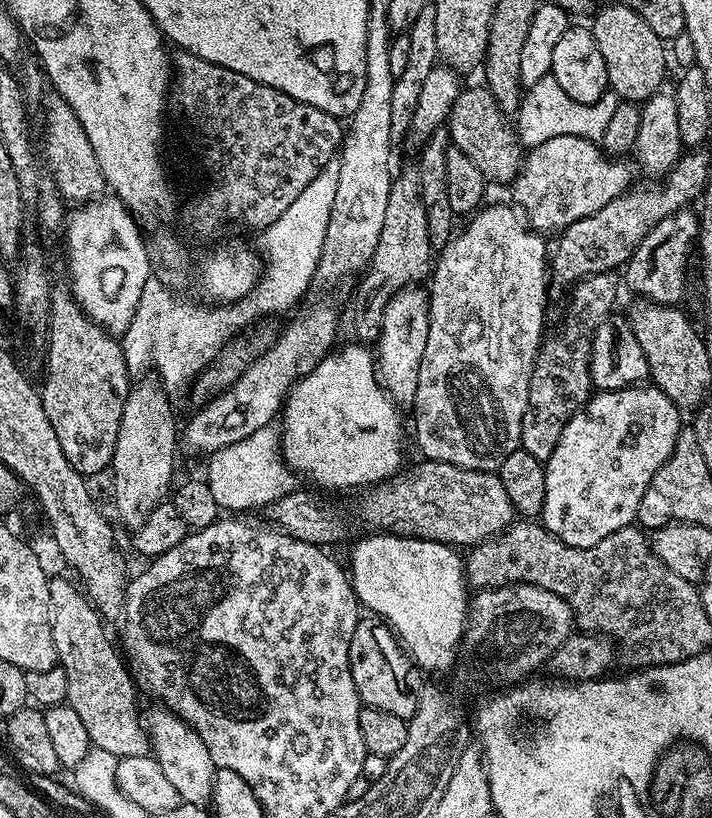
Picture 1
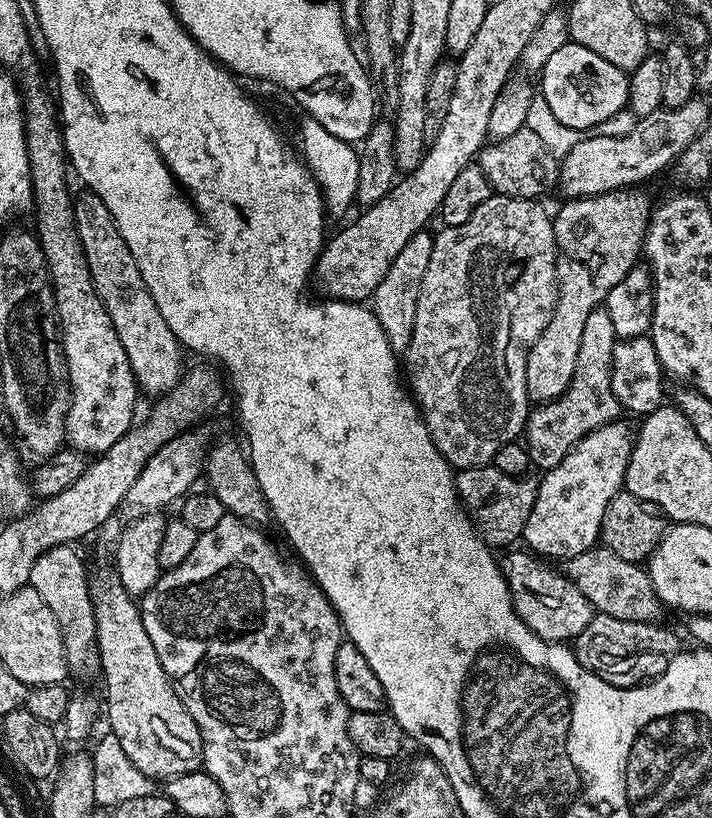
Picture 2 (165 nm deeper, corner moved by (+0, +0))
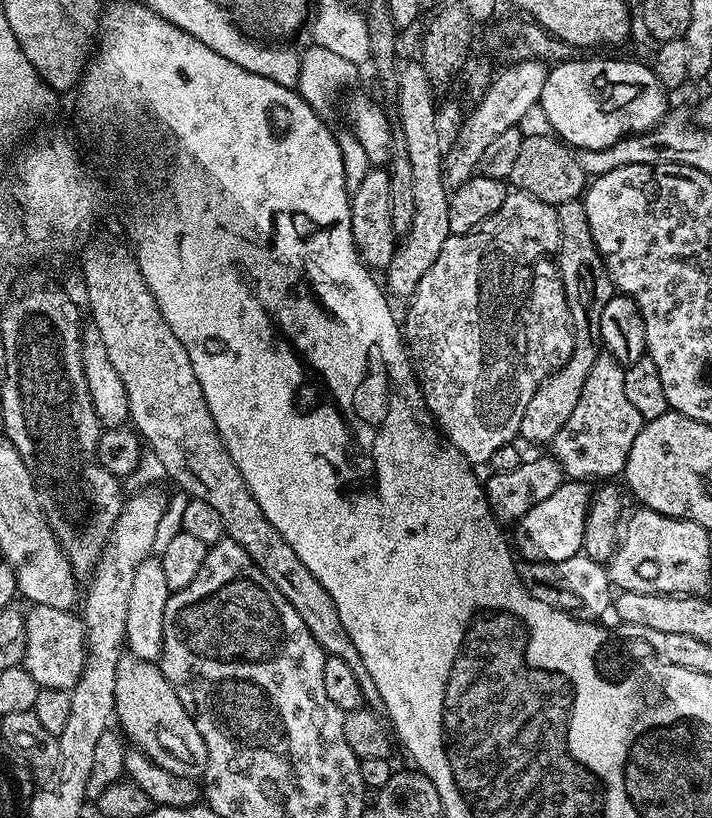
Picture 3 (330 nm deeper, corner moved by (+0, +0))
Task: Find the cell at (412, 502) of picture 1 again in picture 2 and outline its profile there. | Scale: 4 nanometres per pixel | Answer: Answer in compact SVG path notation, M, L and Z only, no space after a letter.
M495 464L461 468L455 473L456 495L488 547L494 550L508 548L513 545L512 542L518 542L523 537L526 520L533 510L539 488L537 479L530 477L506 475Z

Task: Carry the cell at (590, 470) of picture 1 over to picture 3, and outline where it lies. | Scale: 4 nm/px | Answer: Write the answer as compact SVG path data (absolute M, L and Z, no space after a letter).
M565 482L550 498L543 499L542 502L527 510L526 514L517 520L514 524L516 529L516 540L514 536L514 544L524 555L523 559L528 562L539 562L549 560L550 562L562 562L571 556L581 555L584 546L584 514L589 501L589 495L583 492L581 485L576 482Z

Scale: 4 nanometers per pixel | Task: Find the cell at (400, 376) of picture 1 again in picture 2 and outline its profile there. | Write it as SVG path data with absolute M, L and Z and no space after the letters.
M425 230L414 234L406 246L402 246L398 258L386 270L386 278L378 286L378 290L370 298L378 322L384 331L384 338L390 342L393 353L407 353L408 343L414 330L414 314L418 306L418 294L422 290L422 278L426 274L426 266L430 266L430 254L434 236L431 231Z

